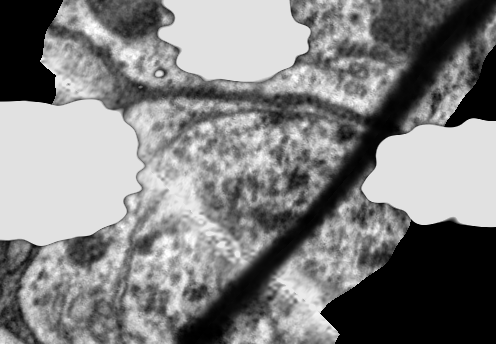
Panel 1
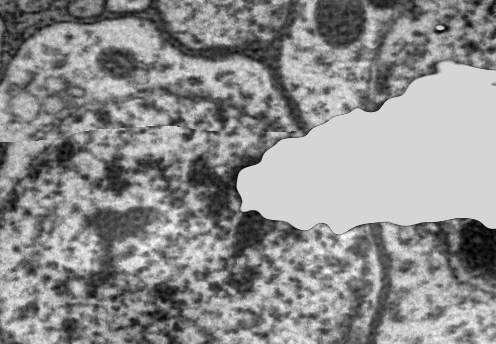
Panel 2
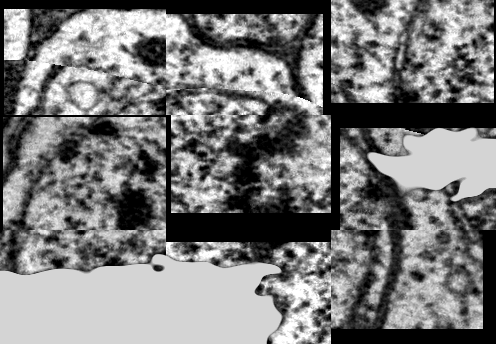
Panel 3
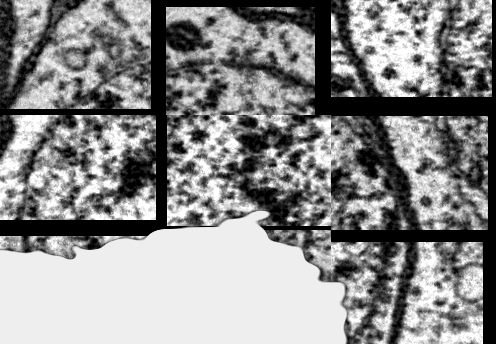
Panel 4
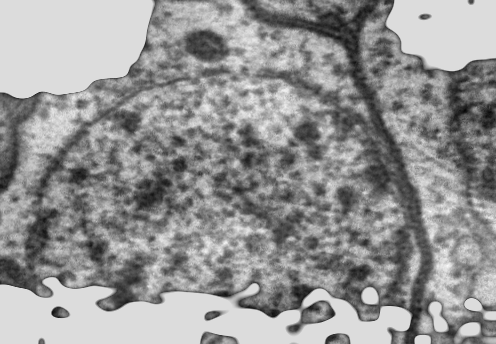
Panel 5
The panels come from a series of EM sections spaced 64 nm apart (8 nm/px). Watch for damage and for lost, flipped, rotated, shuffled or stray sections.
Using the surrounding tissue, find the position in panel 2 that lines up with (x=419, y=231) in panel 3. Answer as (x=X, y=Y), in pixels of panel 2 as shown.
(x=409, y=252)

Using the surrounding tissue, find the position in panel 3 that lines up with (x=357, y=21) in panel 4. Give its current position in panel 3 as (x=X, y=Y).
(x=310, y=73)

